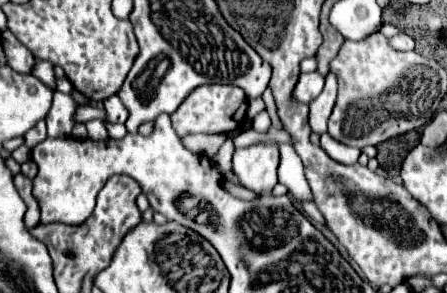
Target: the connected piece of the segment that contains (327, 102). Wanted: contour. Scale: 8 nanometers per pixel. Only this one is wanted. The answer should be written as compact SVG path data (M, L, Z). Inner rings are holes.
M327 75L325 89L317 99L309 103L309 123L315 133L325 133L327 131L327 119L333 111L335 97L337 97L338 83L333 75Z

